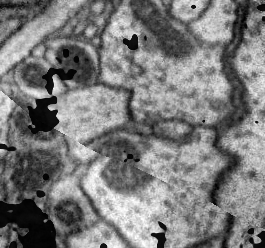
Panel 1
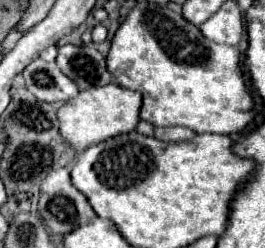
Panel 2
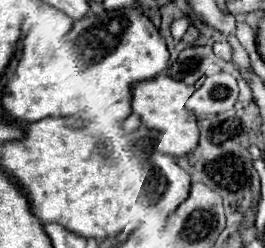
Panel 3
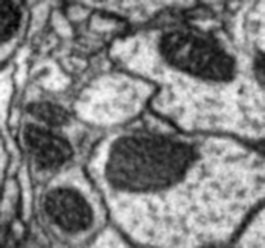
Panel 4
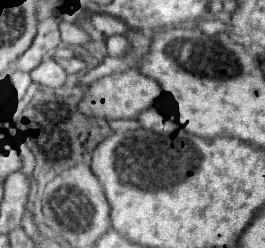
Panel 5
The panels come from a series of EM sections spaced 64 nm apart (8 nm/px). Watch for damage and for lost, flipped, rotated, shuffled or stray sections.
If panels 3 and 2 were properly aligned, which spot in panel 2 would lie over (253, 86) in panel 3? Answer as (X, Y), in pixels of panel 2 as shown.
(11, 71)

